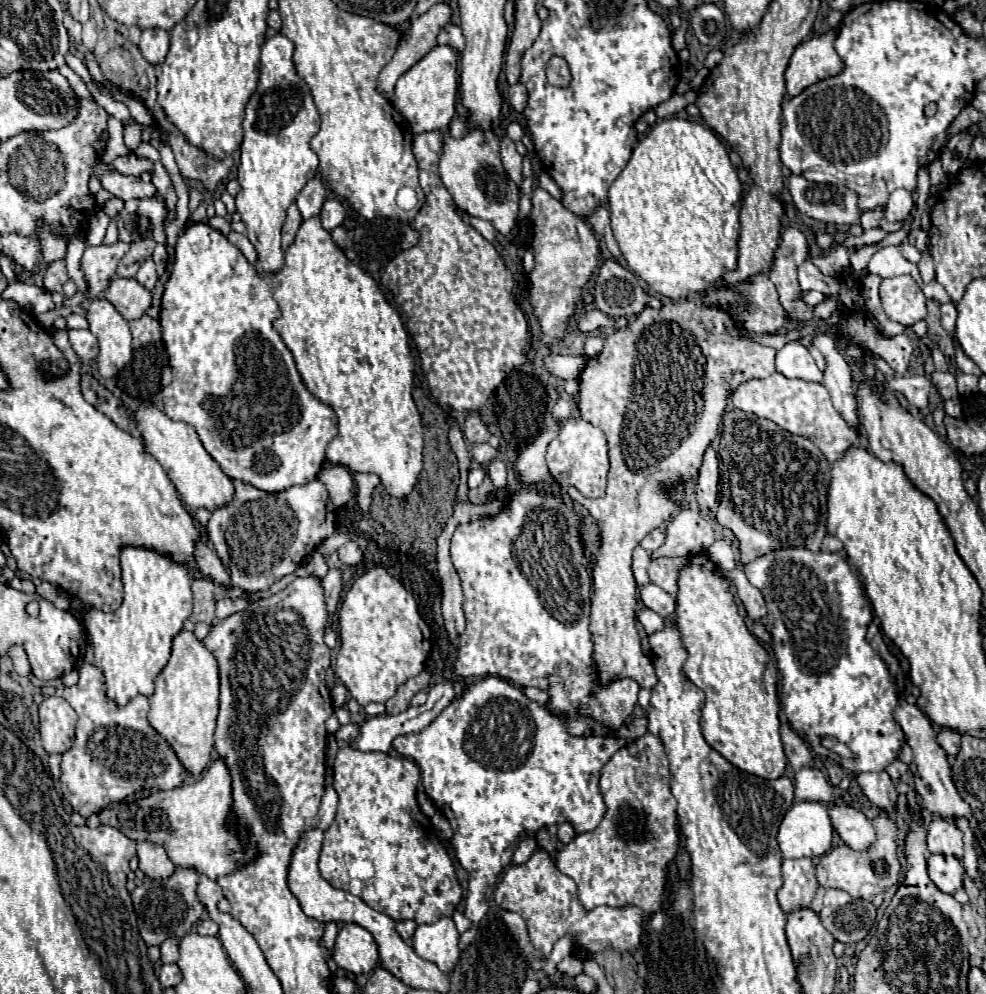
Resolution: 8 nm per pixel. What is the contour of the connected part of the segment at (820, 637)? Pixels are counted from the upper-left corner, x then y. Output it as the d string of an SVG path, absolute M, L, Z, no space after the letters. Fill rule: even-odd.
M782 548L746 564L744 572L748 580L762 590L768 606L768 630L772 634L778 670L782 674L784 696L780 696L780 702L784 704L782 708L792 730L800 734L816 754L838 762L854 774L882 772L898 758L904 744L904 732L892 716L898 704L898 692L886 664L866 642L866 630L872 622L872 606L846 558L840 554L814 554L806 548ZM824 736L844 742L858 758L846 760L828 752L822 746Z

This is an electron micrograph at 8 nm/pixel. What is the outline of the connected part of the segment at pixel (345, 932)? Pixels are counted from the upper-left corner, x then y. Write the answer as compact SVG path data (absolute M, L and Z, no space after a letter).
M344 924L334 942L334 960L352 974L370 974L378 962L378 946L362 926Z

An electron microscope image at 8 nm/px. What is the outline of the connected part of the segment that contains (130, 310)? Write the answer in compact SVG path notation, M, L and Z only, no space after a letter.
M132 278L112 280L104 292L106 300L114 304L114 308L130 322L146 314L150 308L150 292Z

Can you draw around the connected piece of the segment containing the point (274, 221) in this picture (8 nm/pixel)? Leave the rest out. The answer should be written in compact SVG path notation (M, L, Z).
M276 34L262 46L262 68L258 88L246 104L242 162L238 166L240 192L236 194L236 210L246 226L246 236L256 248L258 260L252 264L260 276L276 274L284 266L284 250L280 248L280 230L286 220L288 206L298 192L318 172L318 156L310 148L312 136L318 132L318 110L312 102L308 86L296 76L292 62L294 44Z

